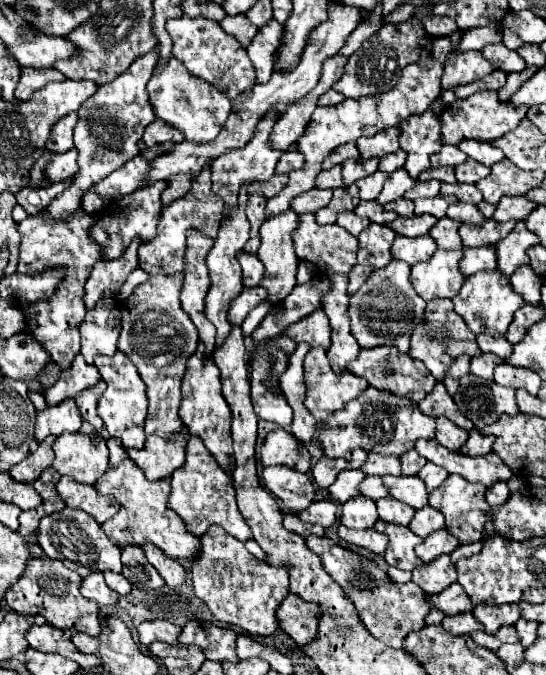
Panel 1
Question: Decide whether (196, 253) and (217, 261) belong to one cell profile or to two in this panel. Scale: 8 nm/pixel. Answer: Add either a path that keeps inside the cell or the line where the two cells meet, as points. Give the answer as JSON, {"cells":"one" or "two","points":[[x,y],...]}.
{"cells":"two","points":[[215,240],[206,259],[211,285],[205,300],[204,309],[206,317],[213,323],[213,326],[216,326],[215,341]]}

